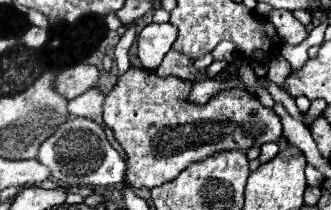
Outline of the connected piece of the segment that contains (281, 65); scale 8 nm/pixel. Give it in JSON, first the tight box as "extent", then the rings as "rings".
{"extent":[267,55,290,86],"rings":[[[277,55],[269,63],[267,78],[277,85],[282,86],[290,72],[290,64],[281,55]]]}

